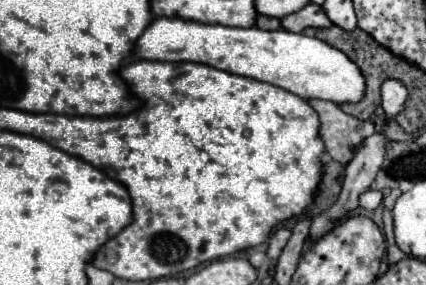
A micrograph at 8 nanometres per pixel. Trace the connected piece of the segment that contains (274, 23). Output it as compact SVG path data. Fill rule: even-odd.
M257 16L255 26L261 28L261 30L279 30L281 28L281 20L279 18L269 18L269 16Z

